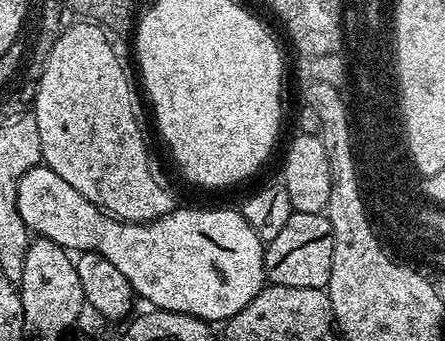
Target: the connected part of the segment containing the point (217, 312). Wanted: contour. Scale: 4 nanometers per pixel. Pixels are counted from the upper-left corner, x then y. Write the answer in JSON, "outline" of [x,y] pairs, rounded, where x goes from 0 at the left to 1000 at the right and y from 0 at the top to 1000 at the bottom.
{"outline":[[[103,487],[67,496],[47,525],[45,543],[40,545],[38,604],[49,651],[63,666],[65,683],[121,710],[130,721],[155,730],[171,745],[182,739],[225,739],[229,757],[238,757],[238,768],[249,768],[279,806],[283,827],[292,827],[299,859],[312,877],[317,868],[319,877],[335,880],[342,889],[335,894],[344,906],[364,915],[407,915],[420,927],[443,927],[447,938],[465,938],[470,944],[494,938],[492,944],[508,944],[526,921],[535,921],[535,909],[553,900],[598,833],[593,815],[596,707],[584,704],[580,686],[571,686],[562,651],[553,651],[546,619],[533,613],[528,622],[521,610],[404,610],[404,604],[396,604],[389,607],[384,622],[373,625],[369,633],[357,633],[357,639],[337,648],[333,657],[303,657],[290,645],[265,645],[256,633],[245,633],[238,622],[227,622],[220,601],[193,581],[184,581],[184,569],[175,569],[175,557],[166,557],[166,545],[157,545],[157,534],[130,522],[130,510],[121,510],[121,499],[112,499]]]}

